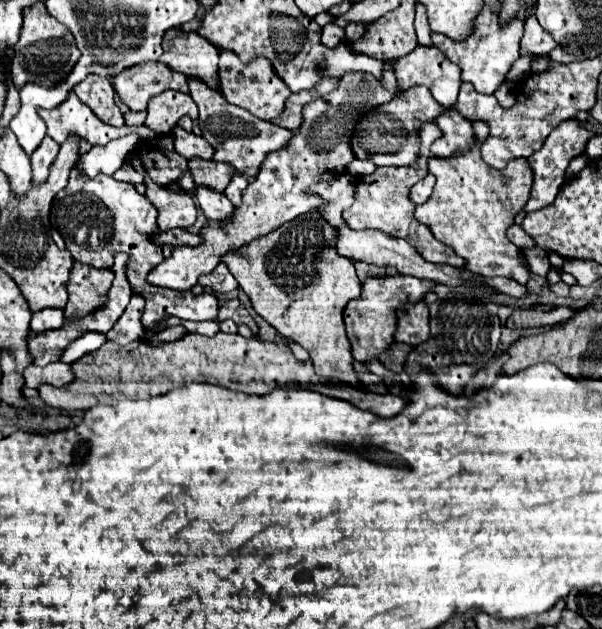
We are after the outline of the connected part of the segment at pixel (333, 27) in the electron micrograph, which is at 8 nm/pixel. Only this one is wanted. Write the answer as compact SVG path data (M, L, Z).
M326 24L322 28L322 44L334 48L344 42L344 30L338 24Z

